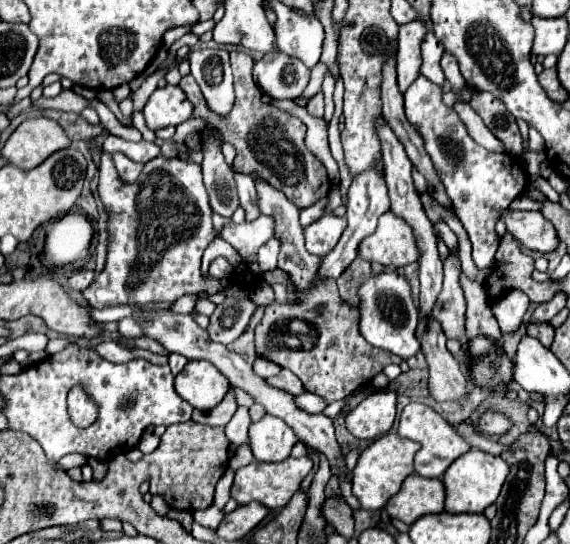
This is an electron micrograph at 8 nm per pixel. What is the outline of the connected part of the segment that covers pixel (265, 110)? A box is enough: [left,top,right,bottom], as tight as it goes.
[178,52,330,210]

